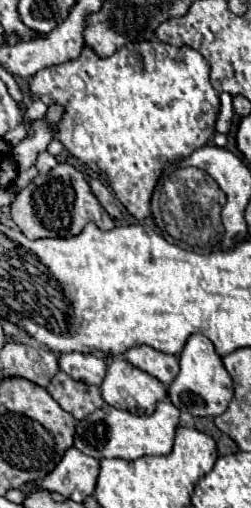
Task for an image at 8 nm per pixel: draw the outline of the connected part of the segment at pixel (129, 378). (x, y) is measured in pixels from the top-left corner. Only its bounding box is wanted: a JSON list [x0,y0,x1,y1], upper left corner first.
[101,357,167,415]

